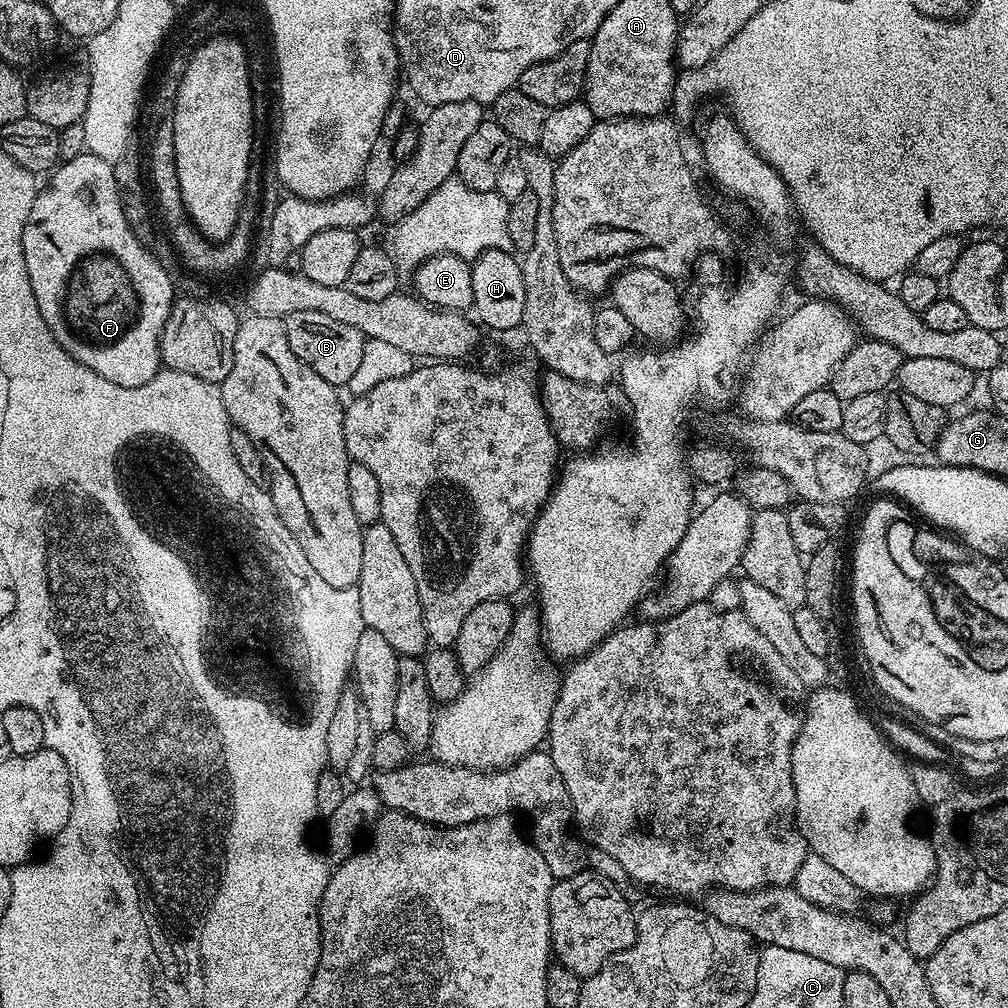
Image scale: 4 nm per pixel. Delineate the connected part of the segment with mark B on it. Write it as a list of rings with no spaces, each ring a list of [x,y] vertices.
[[[298,310],[298,314],[290,314],[283,317],[284,329],[286,330],[286,342],[290,342],[290,350],[318,378],[326,378],[334,386],[346,386],[350,378],[354,378],[354,370],[362,363],[365,337],[354,326],[346,322],[338,322],[327,314],[318,310]]]

